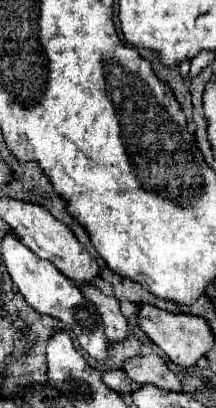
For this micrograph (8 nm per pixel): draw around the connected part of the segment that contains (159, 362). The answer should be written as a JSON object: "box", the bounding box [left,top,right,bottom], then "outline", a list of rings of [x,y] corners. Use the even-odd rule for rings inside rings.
{"box":[124,353,184,391],"outline":[[[156,353],[146,355],[146,357],[134,357],[130,361],[126,361],[124,365],[126,375],[140,385],[156,385],[160,389],[168,389],[168,391],[184,391],[178,375],[174,375],[164,359]]]}

